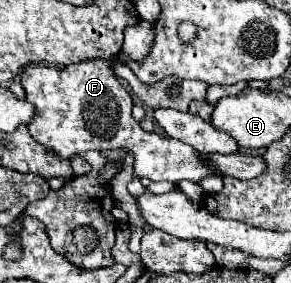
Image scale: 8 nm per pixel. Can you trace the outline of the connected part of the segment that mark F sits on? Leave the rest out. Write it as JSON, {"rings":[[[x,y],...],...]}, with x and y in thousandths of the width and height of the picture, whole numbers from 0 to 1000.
{"rings":[[[474,74],[454,95],[433,95],[426,110],[426,145],[405,201],[375,208],[302,208],[302,216],[275,216],[254,230],[227,230],[213,237],[165,237],[165,230],[110,230],[96,244],[82,244],[82,258],[69,265],[69,293],[89,322],[89,357],[103,357],[124,392],[131,392],[131,420],[117,420],[117,435],[103,435],[103,477],[172,519],[179,534],[192,534],[213,562],[247,562],[261,541],[275,534],[364,534],[364,527],[433,527],[467,555],[467,625],[495,625],[515,640],[619,640],[619,633],[653,633],[653,640],[687,640],[701,625],[715,625],[729,611],[722,590],[708,590],[694,548],[680,534],[667,534],[653,512],[639,505],[612,505],[605,491],[584,484],[550,484],[536,470],[502,470],[488,463],[488,449],[474,442],[474,428],[460,428],[454,413],[454,336],[447,322],[405,286],[385,226],[423,223],[430,208],[467,219],[491,216],[495,201],[515,187],[515,166],[529,152],[529,88],[509,74]]]}

